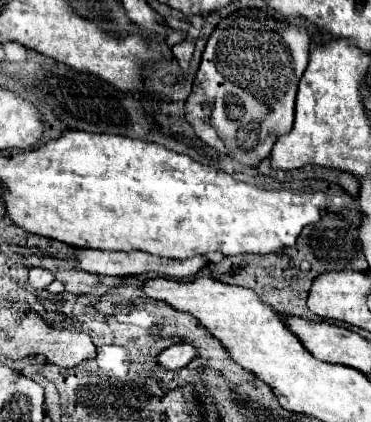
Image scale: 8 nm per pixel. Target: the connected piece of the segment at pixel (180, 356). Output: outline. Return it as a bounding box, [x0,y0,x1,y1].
[157,343,195,371]

